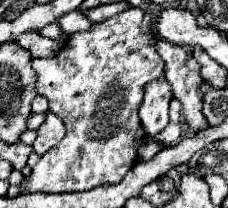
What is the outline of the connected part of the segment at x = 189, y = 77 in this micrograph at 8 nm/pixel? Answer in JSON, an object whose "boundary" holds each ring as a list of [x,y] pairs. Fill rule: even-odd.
{"boundary":[[[158,41],[158,53],[166,63],[166,81],[170,83],[174,99],[182,103],[188,129],[200,133],[208,129],[208,121],[202,115],[200,99],[200,65],[192,53],[170,41]]]}

